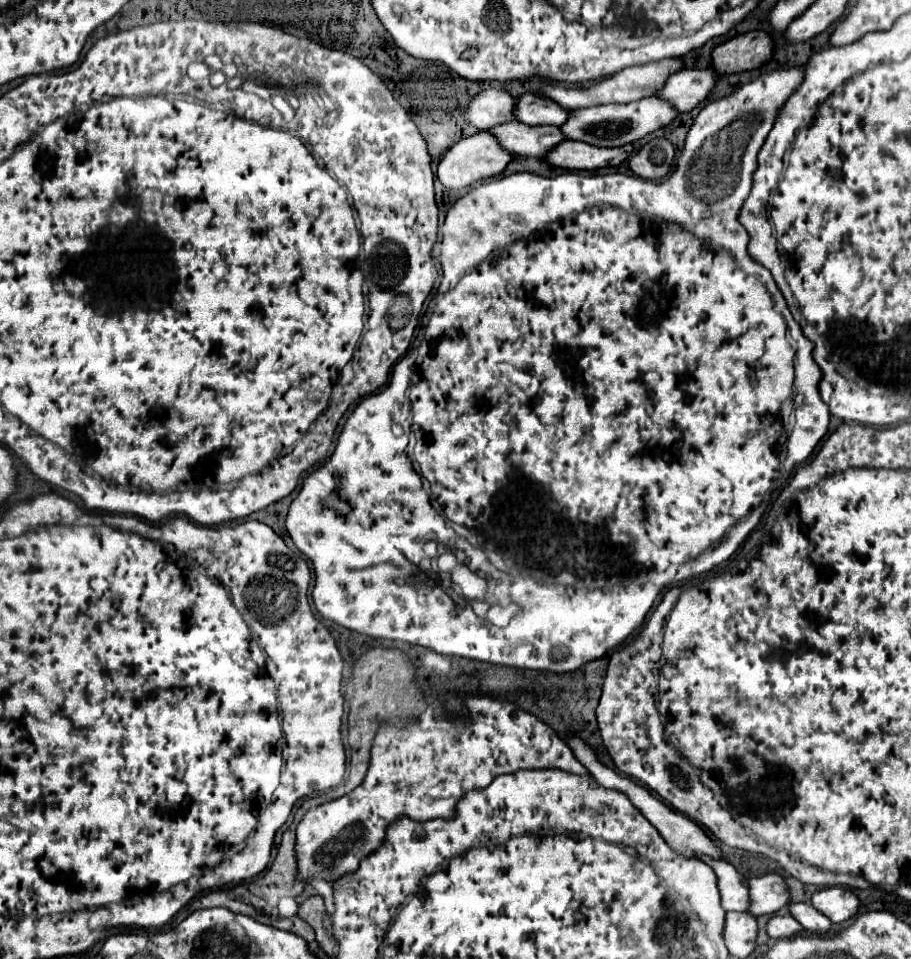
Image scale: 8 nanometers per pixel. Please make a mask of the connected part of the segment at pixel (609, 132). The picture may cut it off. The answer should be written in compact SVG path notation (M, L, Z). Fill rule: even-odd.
M646 97L634 103L608 103L608 105L596 105L596 107L588 107L588 109L576 109L568 113L566 123L560 125L560 131L564 135L564 139L572 139L572 141L582 141L588 145L596 145L596 147L622 147L628 143L634 143L638 139L642 139L644 135L668 125L670 121L674 121L678 113L672 111L672 107L668 107L668 103L660 103L660 99L656 97Z

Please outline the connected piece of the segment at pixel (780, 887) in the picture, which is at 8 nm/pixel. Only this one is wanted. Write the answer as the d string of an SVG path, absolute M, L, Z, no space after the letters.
M768 873L762 877L750 877L748 893L750 893L748 913L754 917L772 915L784 905L788 905L788 887L784 879L776 873Z

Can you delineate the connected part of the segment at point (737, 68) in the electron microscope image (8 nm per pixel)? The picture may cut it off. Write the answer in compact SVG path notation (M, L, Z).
M764 31L736 35L712 49L712 69L730 75L762 67L772 57L772 39Z

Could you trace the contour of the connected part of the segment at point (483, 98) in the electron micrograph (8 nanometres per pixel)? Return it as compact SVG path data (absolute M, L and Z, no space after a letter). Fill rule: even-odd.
M482 89L478 95L474 95L464 111L464 117L470 125L478 127L480 131L490 129L494 123L506 123L512 119L512 107L514 97L506 91L498 89Z

